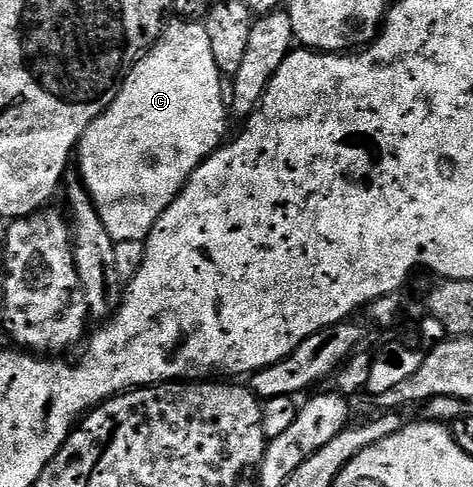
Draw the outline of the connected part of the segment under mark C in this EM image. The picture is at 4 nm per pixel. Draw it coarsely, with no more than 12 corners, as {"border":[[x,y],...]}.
{"border":[[171,21],[84,132],[115,242],[146,239],[223,145],[205,25]]}

